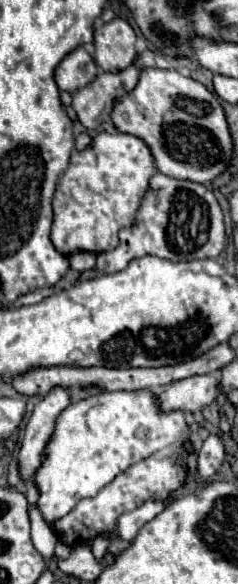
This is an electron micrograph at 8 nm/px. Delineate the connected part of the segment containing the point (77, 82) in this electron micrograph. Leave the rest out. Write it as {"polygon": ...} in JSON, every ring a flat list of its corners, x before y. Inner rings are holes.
{"polygon":[[79,46,59,62,55,70,55,82,59,90,75,92,87,86,95,78,95,74,97,74,97,66,93,58,85,52,83,46]]}

